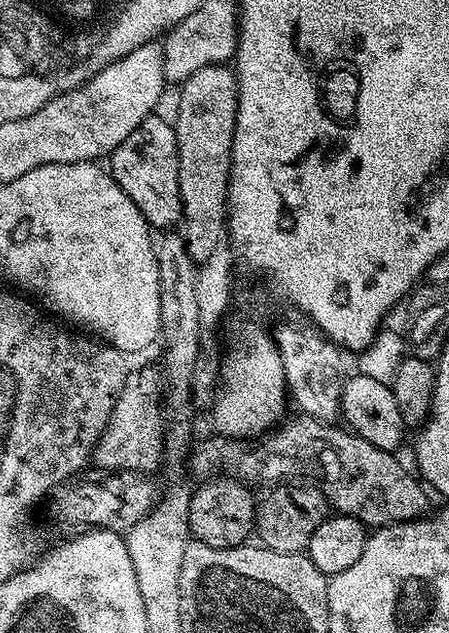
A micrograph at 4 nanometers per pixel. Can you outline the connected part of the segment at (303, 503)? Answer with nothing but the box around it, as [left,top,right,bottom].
[254,484,330,554]

